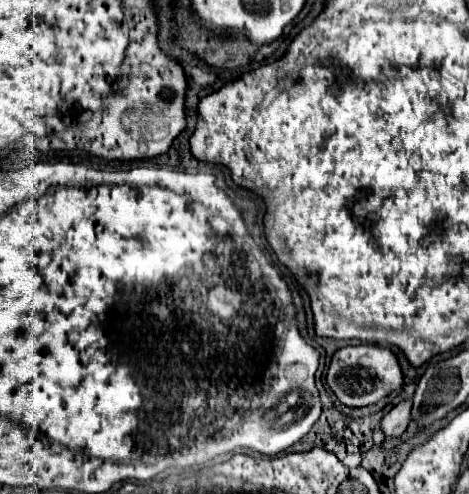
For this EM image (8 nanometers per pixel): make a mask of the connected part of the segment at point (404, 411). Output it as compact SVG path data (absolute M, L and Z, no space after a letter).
M404 400L402 404L394 406L382 420L380 420L380 430L384 432L386 438L398 438L406 430L410 422L410 408L412 400Z

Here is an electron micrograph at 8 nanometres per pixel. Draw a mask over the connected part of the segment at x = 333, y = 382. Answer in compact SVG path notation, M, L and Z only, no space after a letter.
M358 344L358 346L346 346L334 352L328 374L326 374L326 384L334 392L334 396L340 400L340 404L348 408L360 408L360 406L370 406L394 392L396 388L402 386L402 372L398 366L398 360L392 350L376 346L376 344Z

